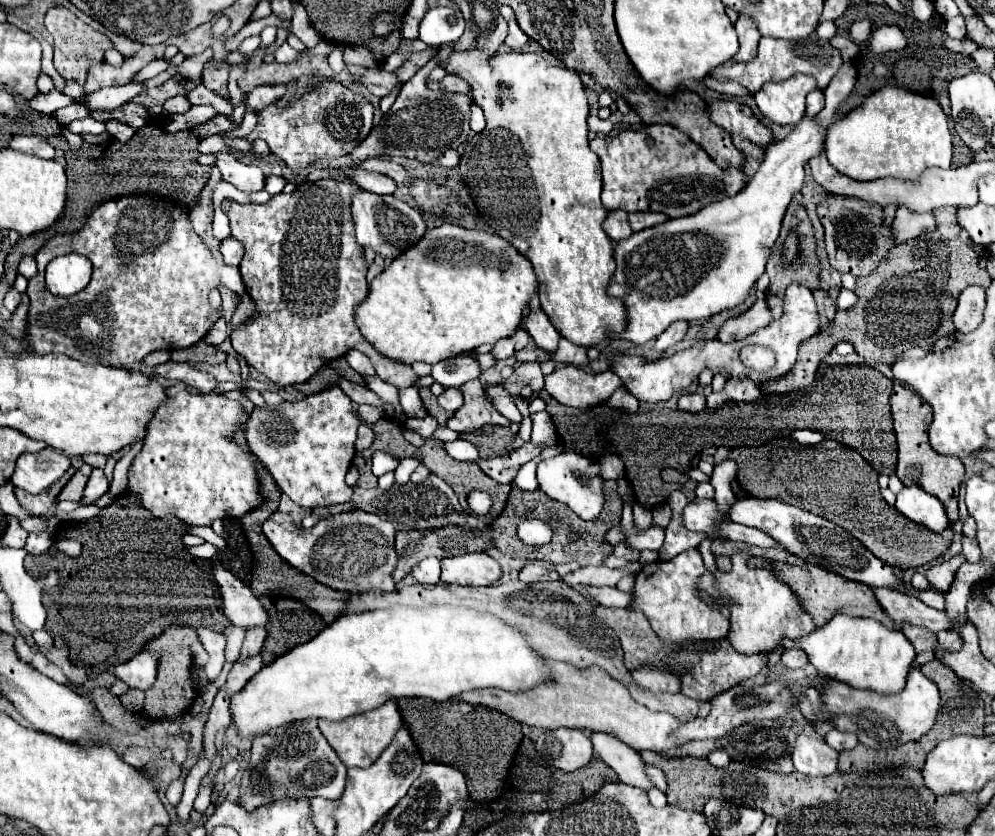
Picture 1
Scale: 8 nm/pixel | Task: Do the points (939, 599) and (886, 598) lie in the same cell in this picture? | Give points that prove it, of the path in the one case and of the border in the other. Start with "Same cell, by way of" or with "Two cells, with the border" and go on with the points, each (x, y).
Two cells, with the border (904, 592), (908, 596), (914, 596), (914, 598), (921, 600), (921, 602), (924, 602), (927, 606), (945, 611)

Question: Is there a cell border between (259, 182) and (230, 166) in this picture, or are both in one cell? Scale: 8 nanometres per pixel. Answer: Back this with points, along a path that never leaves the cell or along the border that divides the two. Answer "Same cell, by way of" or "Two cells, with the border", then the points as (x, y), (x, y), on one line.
Same cell, by way of (245, 173)

